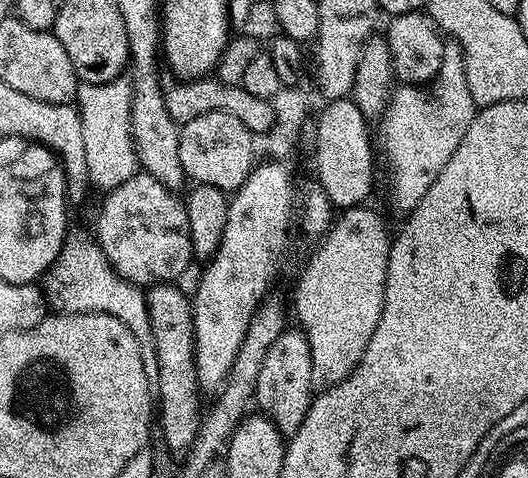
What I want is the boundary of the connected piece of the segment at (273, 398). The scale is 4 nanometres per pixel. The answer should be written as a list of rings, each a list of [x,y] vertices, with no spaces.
[[[285,330],[266,352],[262,368],[258,371],[255,407],[274,422],[280,435],[290,438],[302,426],[312,405],[314,381],[312,379],[312,351],[303,331]]]

